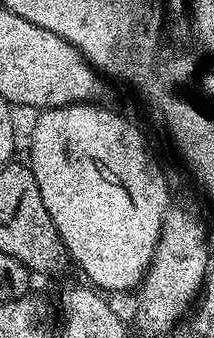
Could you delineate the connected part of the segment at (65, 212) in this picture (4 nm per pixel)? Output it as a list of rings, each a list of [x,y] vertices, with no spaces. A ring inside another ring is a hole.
[[[86,102],[44,109],[29,136],[27,167],[33,171],[35,182],[39,182],[43,206],[47,206],[47,214],[51,214],[51,222],[70,261],[75,268],[77,264],[78,270],[86,276],[84,279],[105,294],[132,293],[149,269],[161,233],[161,223],[171,207],[169,184],[144,134],[127,117],[99,105]]]

